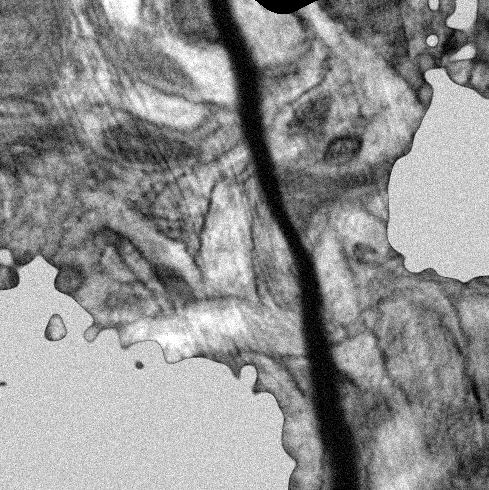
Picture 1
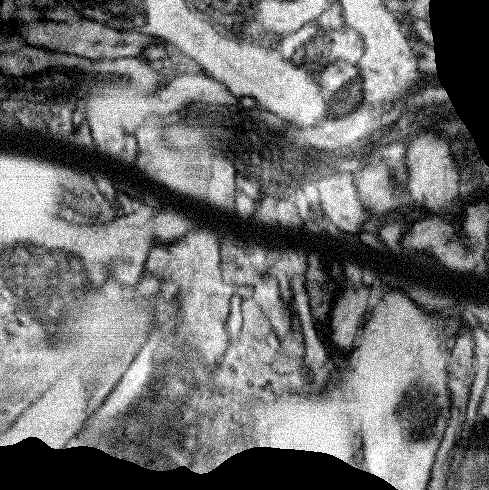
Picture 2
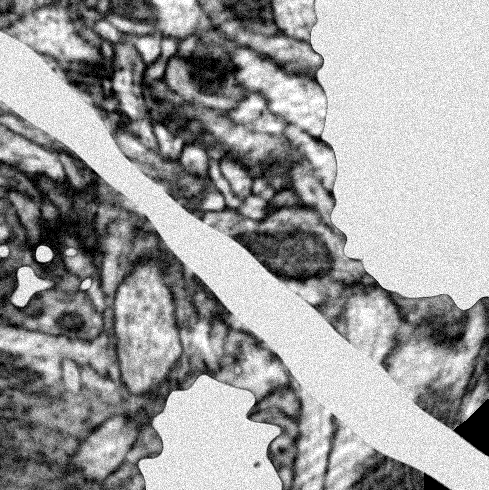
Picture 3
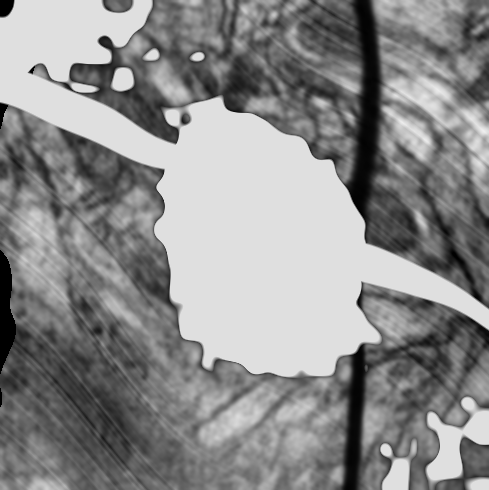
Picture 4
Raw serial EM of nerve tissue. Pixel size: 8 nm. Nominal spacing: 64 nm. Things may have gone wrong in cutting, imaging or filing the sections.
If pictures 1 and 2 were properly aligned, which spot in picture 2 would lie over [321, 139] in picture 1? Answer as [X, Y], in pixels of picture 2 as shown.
[320, 92]

